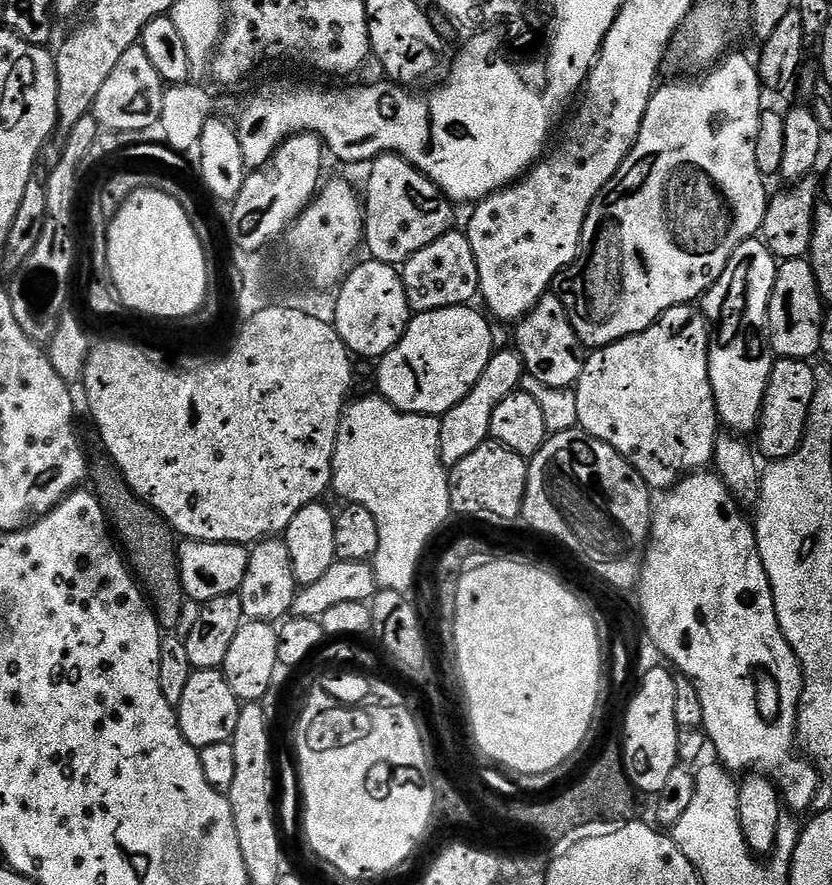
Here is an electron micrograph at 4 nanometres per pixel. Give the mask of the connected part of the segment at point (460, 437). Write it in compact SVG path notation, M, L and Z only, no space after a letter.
M508 346L501 350L493 351L490 362L486 362L486 370L482 370L482 378L474 382L470 394L458 402L444 415L439 417L440 422L440 453L444 467L451 469L478 450L478 446L489 443L492 431L490 430L490 418L494 418L494 410L502 398L510 398L510 394L521 387L526 373L524 363L515 347Z

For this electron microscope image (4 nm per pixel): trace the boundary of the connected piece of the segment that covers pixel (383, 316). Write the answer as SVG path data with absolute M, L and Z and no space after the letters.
M371 258L362 260L349 271L335 293L334 327L353 357L365 356L366 359L376 362L400 341L402 334L406 334L414 313L406 298L401 269L397 265Z

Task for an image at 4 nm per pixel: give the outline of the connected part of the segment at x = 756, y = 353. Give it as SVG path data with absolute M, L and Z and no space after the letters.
M753 238L742 242L738 250L729 258L726 270L712 283L711 288L702 297L704 319L710 325L708 333L708 373L710 386L716 399L716 415L719 423L724 424L729 433L755 433L760 422L760 412L764 409L766 390L770 382L774 353L768 343L768 311L770 310L770 294L774 290L778 261L770 249L764 245L763 239Z

